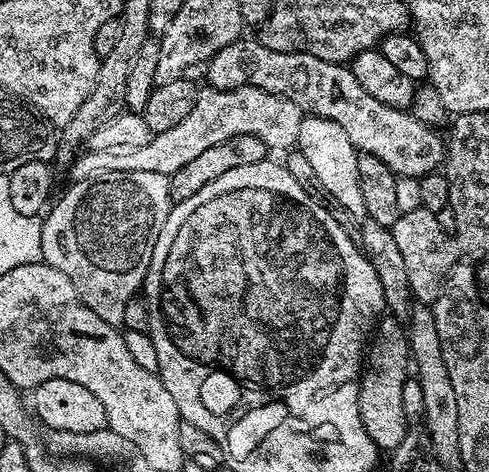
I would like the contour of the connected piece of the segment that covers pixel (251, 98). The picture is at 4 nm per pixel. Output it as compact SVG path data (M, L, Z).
M206 85L198 89L193 109L175 127L154 134L150 142L143 144L143 148L135 148L135 152L86 149L85 154L79 154L72 161L70 179L82 182L107 172L159 172L168 176L179 172L179 168L195 160L195 156L207 152L207 148L215 148L215 144L223 144L223 140L235 136L259 136L270 151L288 152L297 145L302 117L303 111L294 102L278 94L263 92L263 88L258 86L217 90Z

